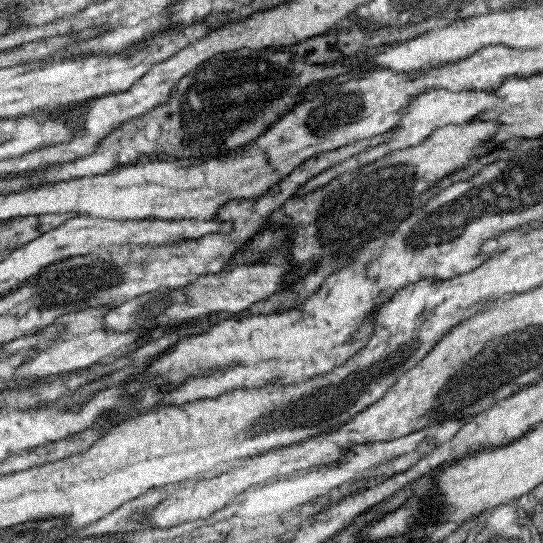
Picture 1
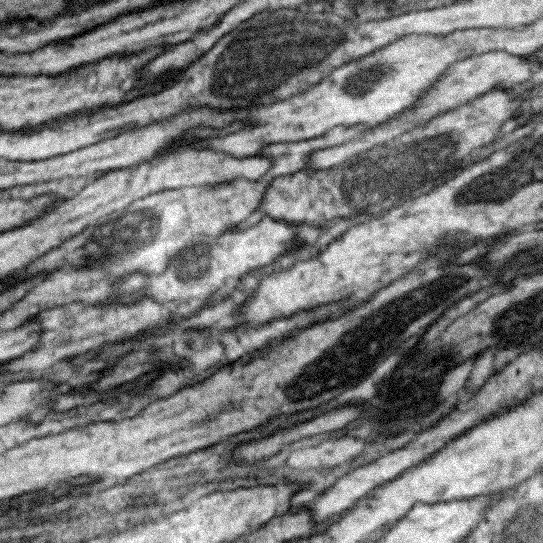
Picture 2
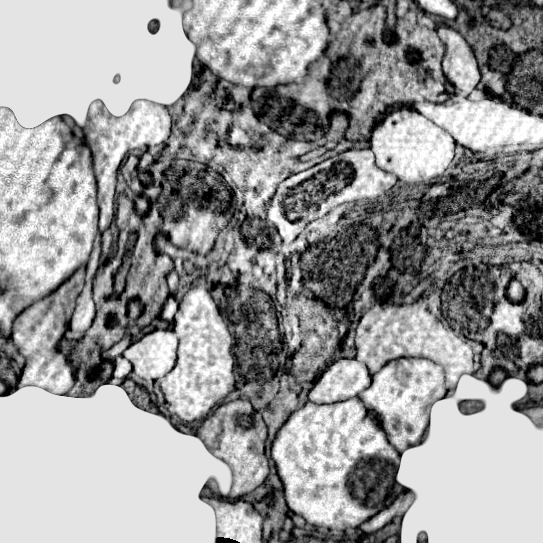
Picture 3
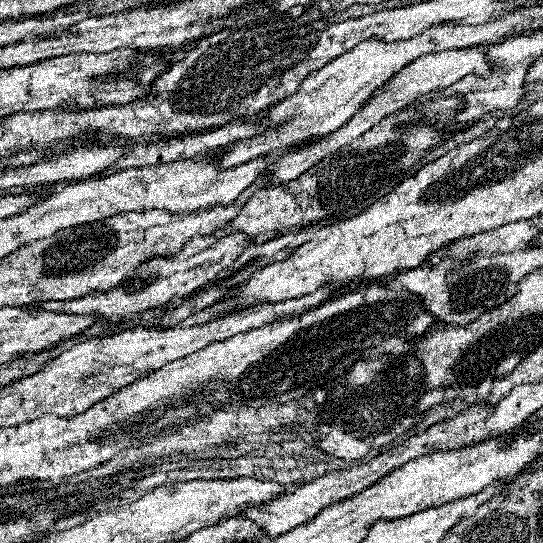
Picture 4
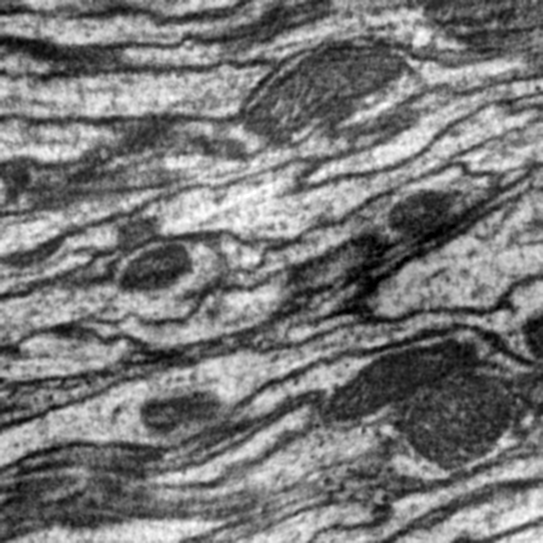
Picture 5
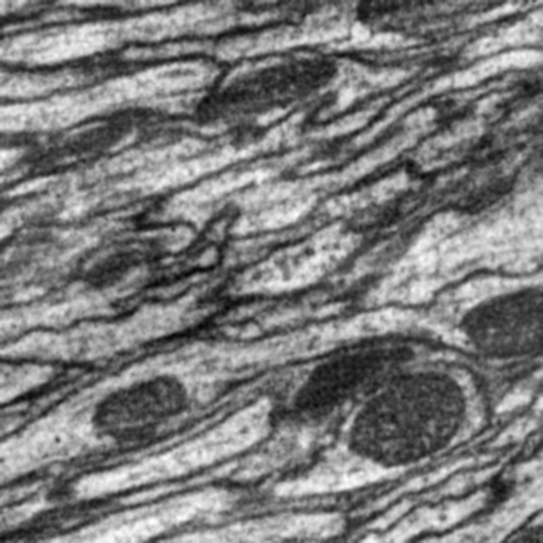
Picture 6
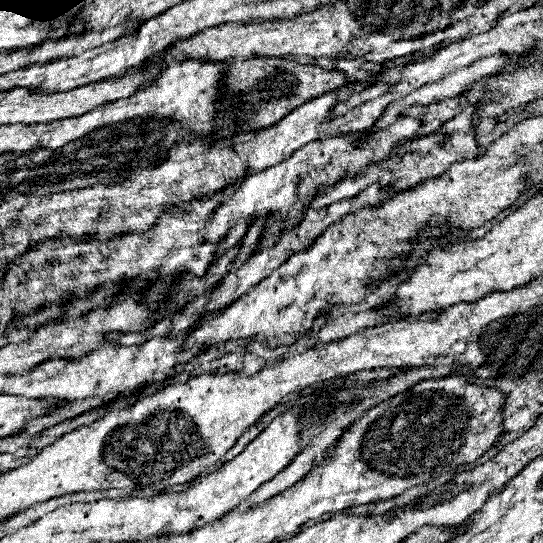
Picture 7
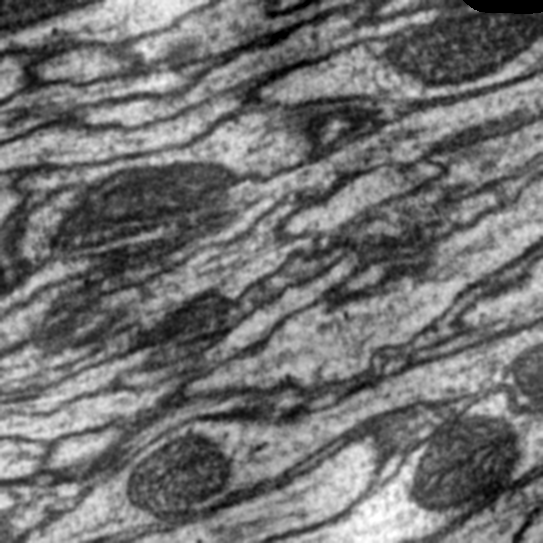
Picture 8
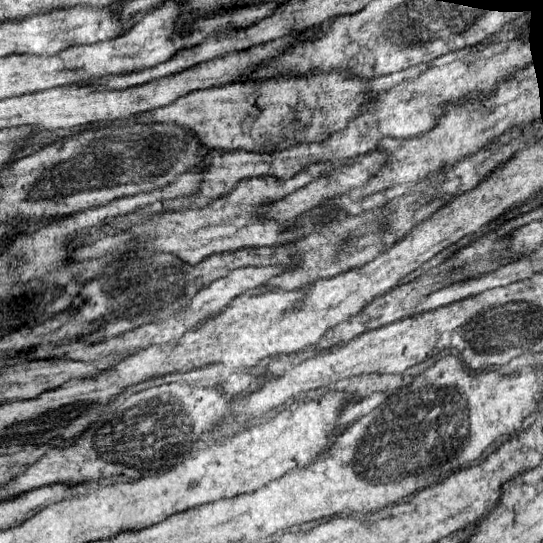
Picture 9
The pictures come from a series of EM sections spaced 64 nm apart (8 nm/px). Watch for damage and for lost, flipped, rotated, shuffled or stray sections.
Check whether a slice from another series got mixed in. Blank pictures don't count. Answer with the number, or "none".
3

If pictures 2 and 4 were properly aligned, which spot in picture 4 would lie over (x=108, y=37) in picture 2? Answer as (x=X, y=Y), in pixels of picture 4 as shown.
(x=41, y=43)

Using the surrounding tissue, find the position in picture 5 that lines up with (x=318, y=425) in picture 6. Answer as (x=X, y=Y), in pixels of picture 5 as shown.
(x=371, y=420)

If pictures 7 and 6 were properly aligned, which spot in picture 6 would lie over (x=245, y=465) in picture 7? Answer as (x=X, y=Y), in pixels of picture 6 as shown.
(x=231, y=431)

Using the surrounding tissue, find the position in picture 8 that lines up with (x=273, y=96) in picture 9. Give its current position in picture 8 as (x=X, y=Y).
(x=311, y=110)

